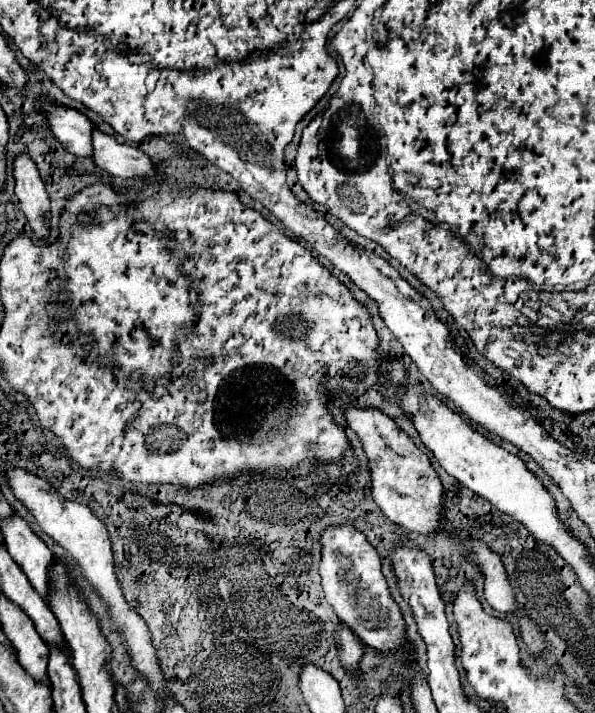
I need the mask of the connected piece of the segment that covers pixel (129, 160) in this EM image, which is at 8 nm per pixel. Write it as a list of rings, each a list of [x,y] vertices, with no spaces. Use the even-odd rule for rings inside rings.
[[[100,130],[92,132],[94,146],[94,164],[112,176],[134,178],[134,176],[152,176],[152,160],[138,148],[130,144],[120,144],[114,136],[108,136]]]

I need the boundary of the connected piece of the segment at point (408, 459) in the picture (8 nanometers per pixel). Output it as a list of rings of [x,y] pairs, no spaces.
[[[346,408],[348,426],[360,436],[372,472],[372,496],[380,510],[410,532],[436,532],[442,512],[442,482],[428,456],[394,424],[392,418],[376,408]]]

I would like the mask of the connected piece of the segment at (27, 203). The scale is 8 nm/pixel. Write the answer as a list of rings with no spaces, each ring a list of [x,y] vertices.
[[[18,154],[14,158],[14,180],[16,180],[16,196],[20,200],[20,210],[26,214],[30,228],[42,238],[48,236],[50,200],[40,180],[38,168],[28,154]]]

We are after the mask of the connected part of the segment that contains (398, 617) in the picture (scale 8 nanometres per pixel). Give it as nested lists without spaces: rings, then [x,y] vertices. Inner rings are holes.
[[[346,524],[324,530],[320,576],[326,600],[332,604],[338,618],[348,624],[364,644],[386,654],[404,644],[404,620],[398,604],[390,596],[388,580],[382,574],[380,554],[362,532]]]

